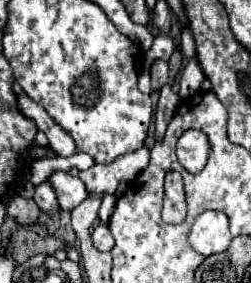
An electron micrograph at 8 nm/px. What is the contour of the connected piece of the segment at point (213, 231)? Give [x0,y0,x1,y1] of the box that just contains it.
[189,211,231,257]

